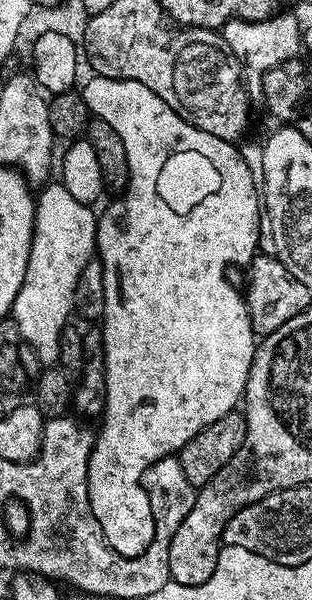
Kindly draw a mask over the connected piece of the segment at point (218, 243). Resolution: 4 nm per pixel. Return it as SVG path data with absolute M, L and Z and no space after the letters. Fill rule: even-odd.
M94 75L86 84L84 83L80 87L82 100L88 105L91 116L108 121L108 125L112 125L112 129L120 133L120 141L124 141L130 170L130 184L126 186L124 197L115 198L118 200L103 215L97 216L96 258L102 262L104 269L104 313L100 320L100 330L102 356L106 358L106 407L100 413L102 428L97 428L94 448L88 461L88 497L92 513L98 518L101 527L109 528L110 519L114 519L114 535L112 531L114 550L127 557L133 557L139 554L140 549L152 545L154 519L148 513L130 515L130 487L137 488L143 473L153 463L177 456L182 447L188 445L188 441L192 441L196 433L200 433L200 429L212 425L212 421L220 421L220 417L224 417L224 413L235 410L245 396L248 373L254 360L256 336L243 292L239 288L237 291L226 280L226 270L236 266L237 263L249 264L259 250L260 187L256 182L255 172L254 175L250 172L245 157L234 148L237 146L231 140L221 139L212 133L204 133L204 129L196 129L196 125L181 119L171 107L165 106L161 99L154 96L151 91L147 91L144 85L103 75Z

